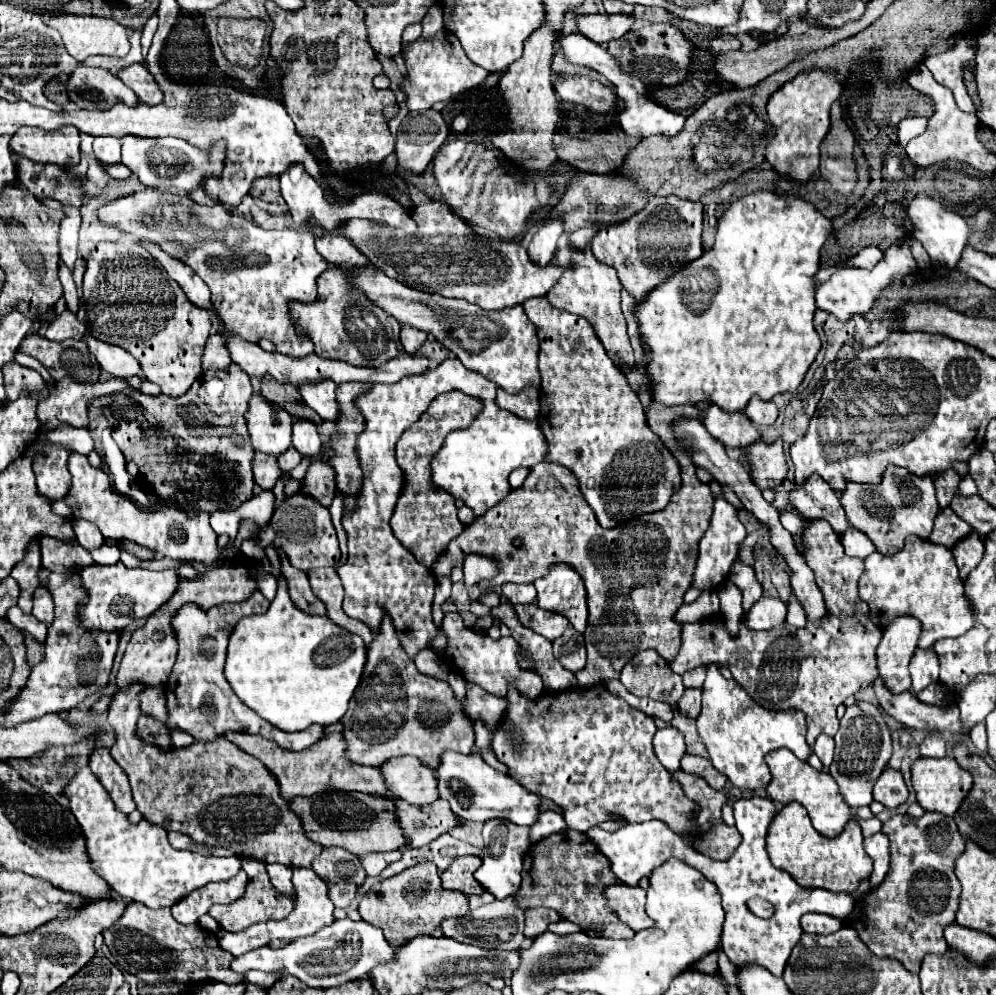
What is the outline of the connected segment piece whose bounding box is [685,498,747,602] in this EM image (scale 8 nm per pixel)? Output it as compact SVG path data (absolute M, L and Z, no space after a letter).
M717 498L713 516L711 516L711 526L705 532L703 540L699 542L699 558L697 558L697 568L695 568L695 580L693 580L693 588L685 594L685 602L697 600L701 592L717 588L719 582L723 582L729 576L731 564L735 560L735 548L739 548L739 540L743 540L743 536L747 536L747 532L745 532L745 526L739 522L737 510L729 502L725 502L723 498Z

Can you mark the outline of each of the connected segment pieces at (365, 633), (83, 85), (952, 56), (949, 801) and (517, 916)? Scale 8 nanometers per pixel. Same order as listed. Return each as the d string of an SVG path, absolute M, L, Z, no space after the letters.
M313 568L307 572L307 576L309 576L313 594L327 606L327 616L331 616L331 620L335 620L337 624L343 624L343 628L347 628L349 632L363 636L363 640L367 640L367 644L371 644L373 632L363 622L349 618L341 608L343 586L341 586L341 580L339 580L335 568Z
M79 66L67 84L69 98L85 110L109 110L115 104L137 106L139 98L109 70Z
M963 40L963 44L957 44L955 48L951 48L951 52L927 56L923 60L923 64L931 70L933 78L953 92L955 102L963 112L975 112L975 104L969 98L961 78L965 64L975 58L975 42L977 40Z
M945 756L945 758L917 758L911 764L911 780L913 780L913 790L917 794L917 802L931 812L941 812L945 816L953 816L963 802L963 796L971 790L971 780L973 776L963 770L955 758Z
M515 898L511 900L495 900L491 904L485 904L477 910L469 910L461 918L447 918L441 922L441 932L447 938L459 940L463 944L473 944L481 948L493 948L493 950L517 950L525 944L523 936L523 910L515 904Z

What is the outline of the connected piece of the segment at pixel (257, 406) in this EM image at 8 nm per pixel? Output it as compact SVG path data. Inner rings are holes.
M261 394L251 396L245 422L255 452L279 456L291 446L291 416L275 410Z

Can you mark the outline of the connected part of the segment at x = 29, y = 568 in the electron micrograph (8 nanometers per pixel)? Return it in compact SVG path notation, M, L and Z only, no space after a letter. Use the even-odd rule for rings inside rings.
M39 540L35 544L31 544L31 548L27 550L27 556L23 560L23 564L17 564L17 568L11 572L11 576L17 580L19 588L21 588L21 594L19 594L19 608L23 612L31 612L31 606L33 606L33 592L39 588L39 578L37 578L37 572L39 572L39 562L41 562L41 556L39 556Z

